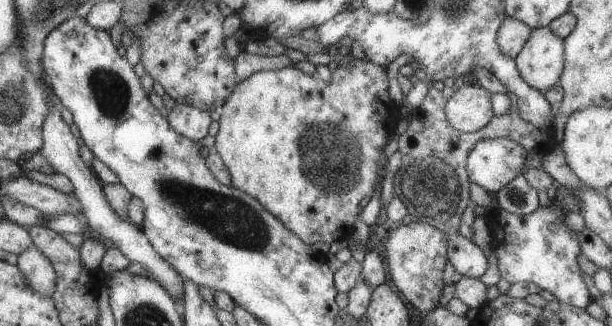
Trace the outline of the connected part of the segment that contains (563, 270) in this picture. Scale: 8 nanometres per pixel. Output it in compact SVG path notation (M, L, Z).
M552 200L549 207L539 207L526 215L516 215L502 208L490 209L485 217L491 226L492 249L497 257L501 276L511 284L523 281L535 283L547 289L565 304L585 309L593 299L582 278L579 264L582 248L579 233L566 225L564 217L569 214Z

